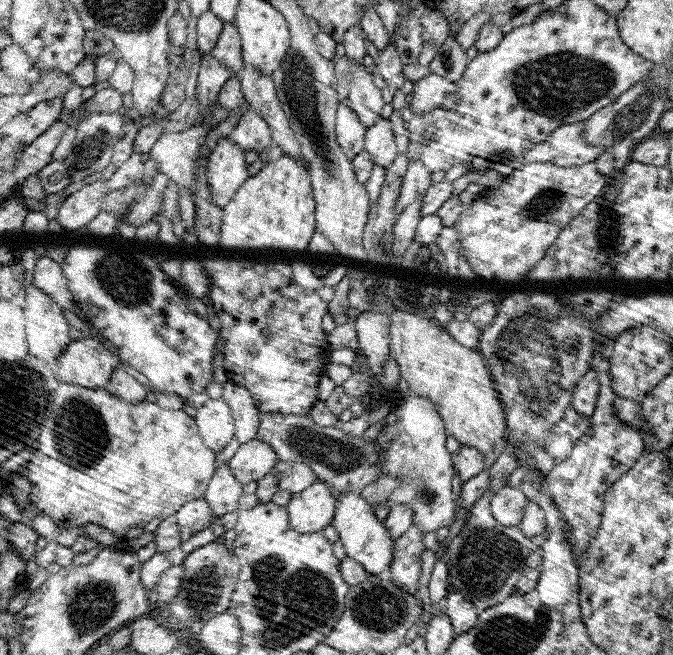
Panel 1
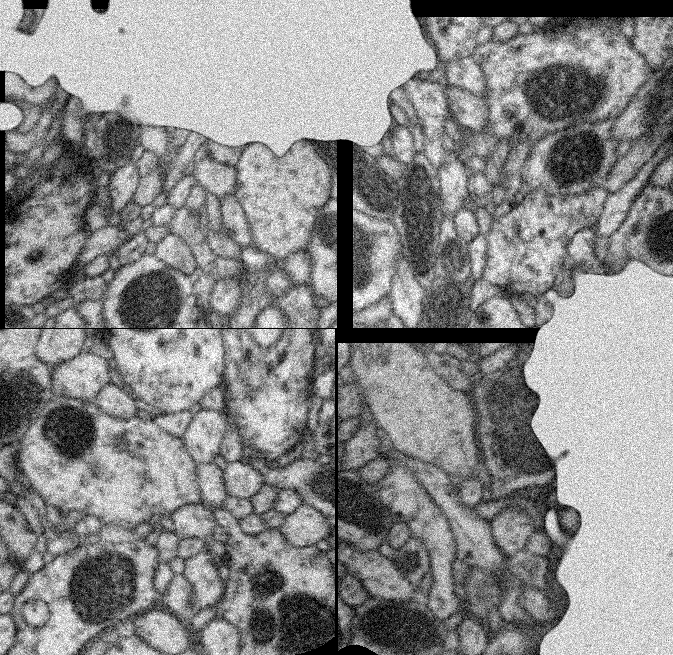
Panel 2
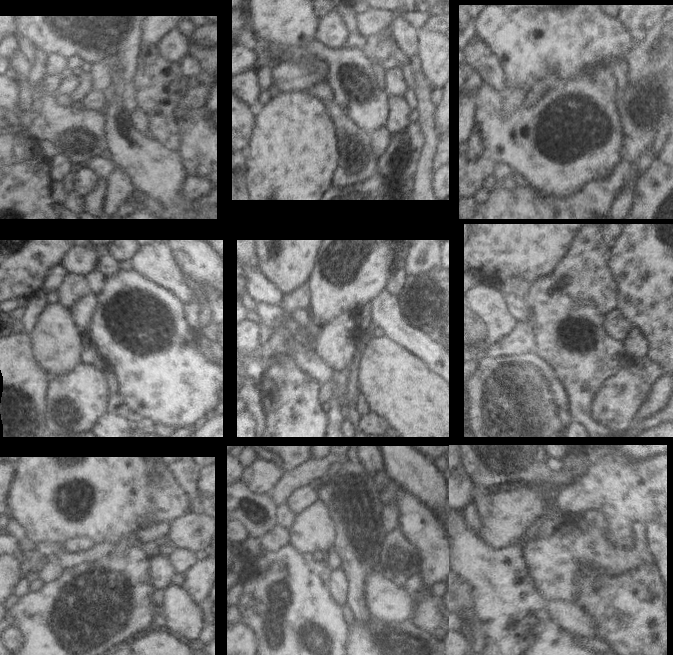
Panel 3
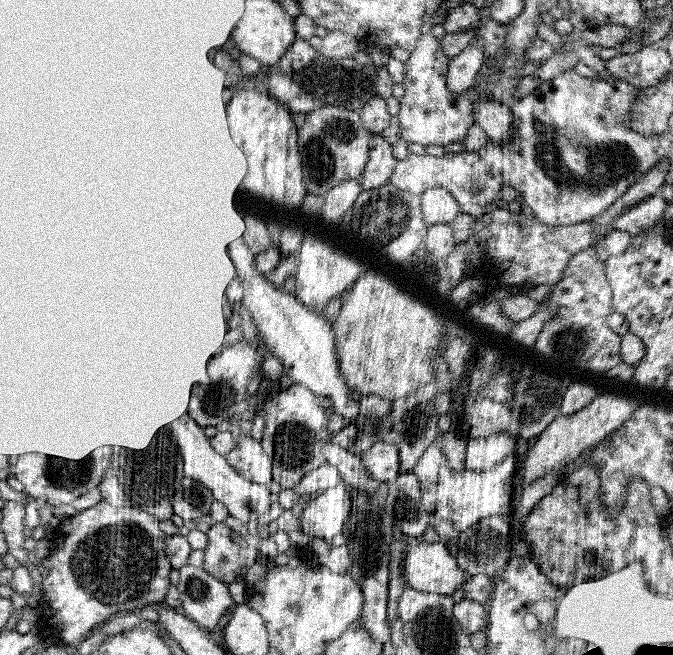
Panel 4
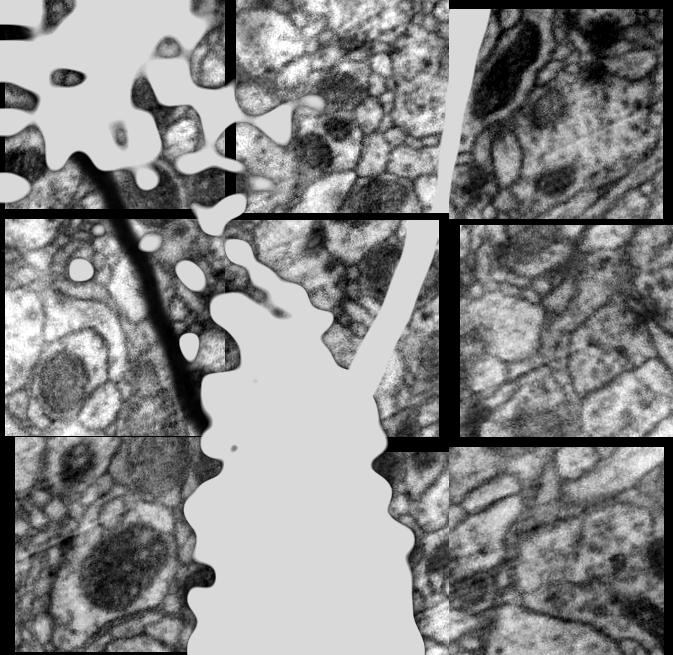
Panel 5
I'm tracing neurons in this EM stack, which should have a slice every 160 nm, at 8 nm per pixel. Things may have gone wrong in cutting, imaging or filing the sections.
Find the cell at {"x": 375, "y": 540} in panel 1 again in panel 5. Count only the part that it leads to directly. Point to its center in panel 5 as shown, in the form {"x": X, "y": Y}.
{"x": 448, "y": 619}

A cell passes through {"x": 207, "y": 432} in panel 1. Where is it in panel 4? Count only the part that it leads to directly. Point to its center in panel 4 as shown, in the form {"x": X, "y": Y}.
{"x": 225, "y": 382}

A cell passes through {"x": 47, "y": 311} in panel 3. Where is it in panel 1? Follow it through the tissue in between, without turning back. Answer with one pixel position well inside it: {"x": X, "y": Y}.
{"x": 49, "y": 329}

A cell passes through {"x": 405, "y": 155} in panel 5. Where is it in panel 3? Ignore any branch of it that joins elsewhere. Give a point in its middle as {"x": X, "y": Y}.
{"x": 577, "y": 131}

